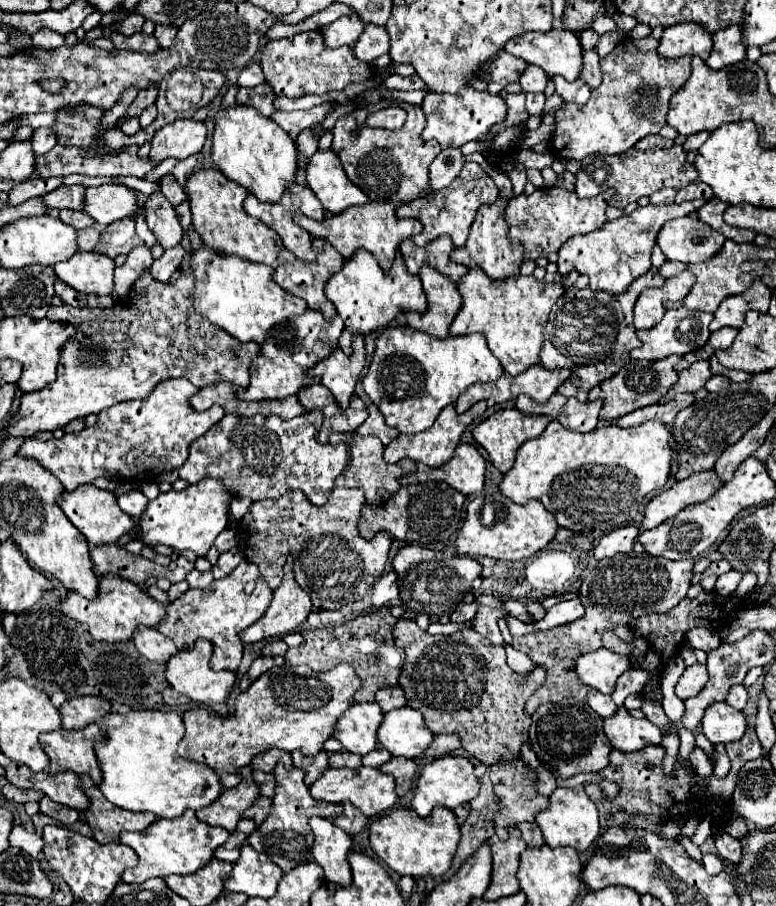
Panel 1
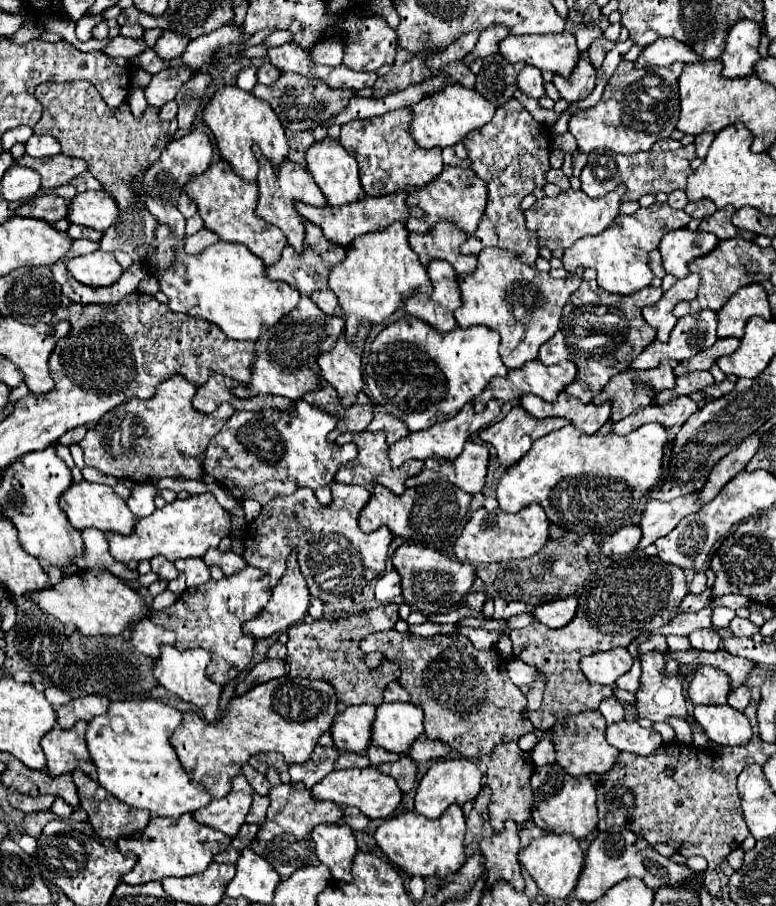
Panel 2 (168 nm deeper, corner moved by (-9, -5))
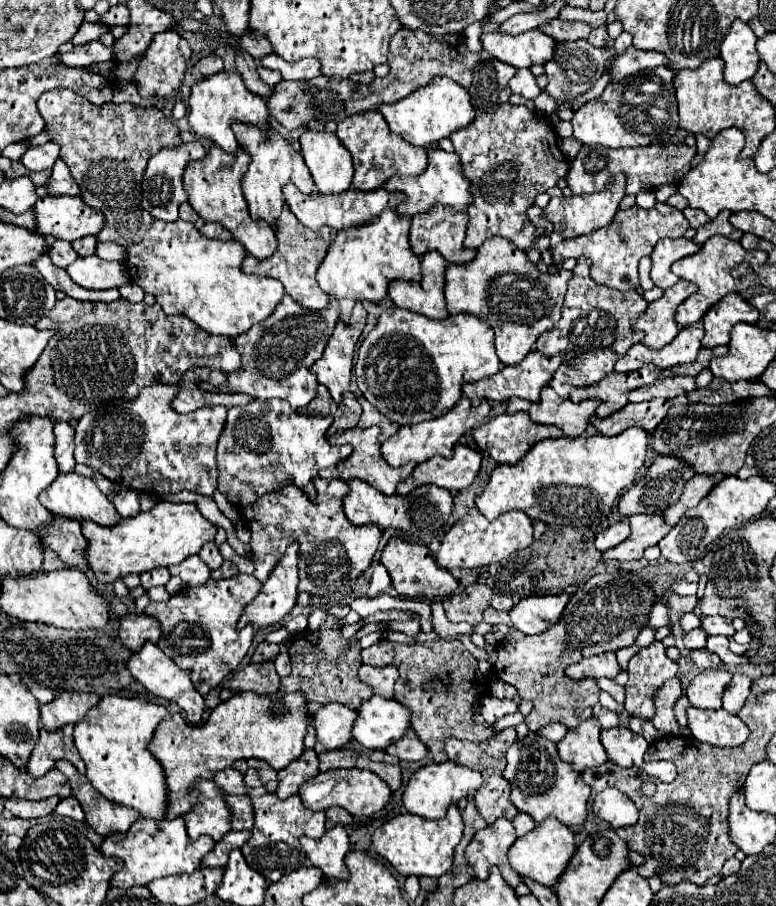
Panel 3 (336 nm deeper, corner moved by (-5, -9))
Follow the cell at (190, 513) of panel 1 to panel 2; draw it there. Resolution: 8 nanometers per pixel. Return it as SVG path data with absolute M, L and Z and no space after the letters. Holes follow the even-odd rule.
M211 492L189 496L185 500L175 500L165 504L165 508L155 510L151 516L139 518L135 524L135 534L119 536L107 534L109 538L109 552L115 560L127 564L129 560L151 560L153 556L165 556L167 560L175 562L179 558L199 558L209 548L217 548L219 542L229 536L231 532L231 518L219 506Z

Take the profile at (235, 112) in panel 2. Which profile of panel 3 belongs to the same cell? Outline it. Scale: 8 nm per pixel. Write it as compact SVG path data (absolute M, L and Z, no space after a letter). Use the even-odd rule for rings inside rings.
M219 72L215 76L207 76L191 86L191 98L189 98L189 124L193 132L201 138L209 138L217 146L221 146L225 152L235 152L239 148L235 134L231 130L231 122L249 122L255 126L269 126L267 124L267 106L265 100L253 92L249 92L243 84L243 78L237 72Z

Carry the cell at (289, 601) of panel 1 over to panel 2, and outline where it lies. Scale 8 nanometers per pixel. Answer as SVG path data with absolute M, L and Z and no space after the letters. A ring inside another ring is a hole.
M293 550L291 556L287 558L287 572L285 576L279 580L279 584L273 588L273 596L271 596L271 602L263 608L263 612L253 618L251 622L243 624L243 632L245 634L251 634L253 638L269 638L273 634L279 634L279 632L285 632L289 630L293 624L301 622L305 616L307 616L307 610L309 610L309 604L311 604L311 594L307 590L307 584L305 584L305 578L301 576L299 564L297 564L297 552Z

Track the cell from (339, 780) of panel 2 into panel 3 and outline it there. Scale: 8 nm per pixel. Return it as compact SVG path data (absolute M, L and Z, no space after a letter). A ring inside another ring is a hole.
M343 768L343 770L319 772L315 778L311 778L299 788L299 796L309 810L327 810L331 806L341 806L353 816L371 816L389 802L391 790L387 782L383 782L373 772L367 772L361 768Z

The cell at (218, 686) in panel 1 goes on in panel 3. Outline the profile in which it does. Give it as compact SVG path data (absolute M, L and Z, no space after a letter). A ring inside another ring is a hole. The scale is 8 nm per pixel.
M145 642L139 652L133 652L131 658L127 660L127 670L133 674L133 678L135 678L139 684L145 686L147 692L151 692L151 694L155 694L155 696L159 696L159 698L165 698L165 700L175 702L175 704L185 712L185 718L187 718L191 724L199 724L199 722L201 722L203 696L199 696L199 692L197 692L195 686L191 684L189 672L179 670L155 644Z

